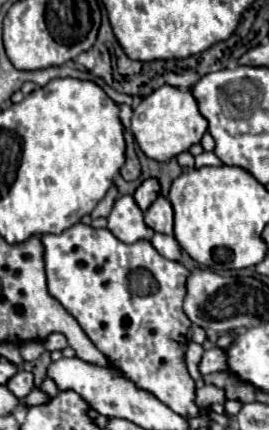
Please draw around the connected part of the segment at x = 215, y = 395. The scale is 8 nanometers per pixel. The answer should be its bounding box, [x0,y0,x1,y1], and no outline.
[197,385,225,407]

